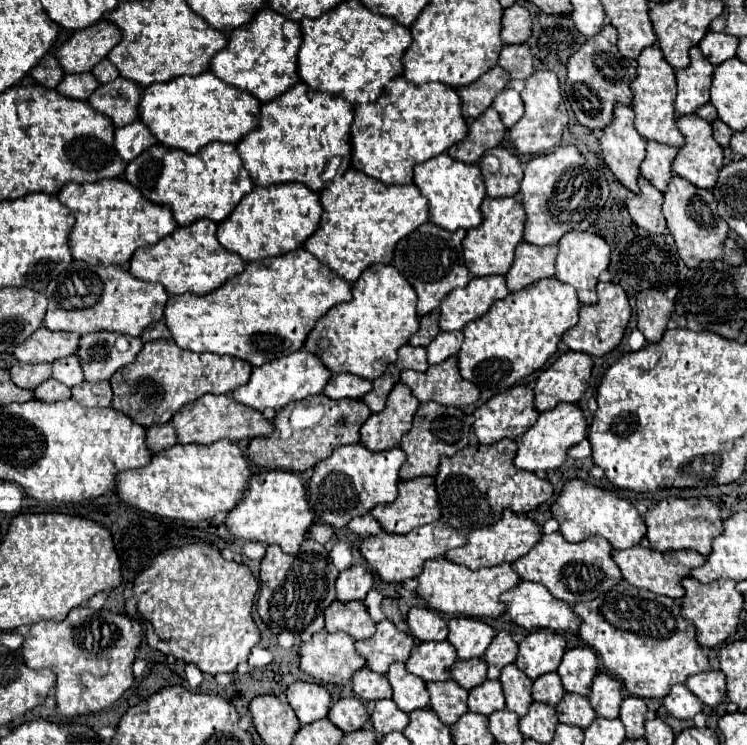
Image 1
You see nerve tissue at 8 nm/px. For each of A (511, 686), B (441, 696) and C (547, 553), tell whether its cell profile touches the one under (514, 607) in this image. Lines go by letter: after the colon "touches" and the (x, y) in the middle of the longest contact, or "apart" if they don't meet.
A: apart
B: apart
C: touches (548, 590)

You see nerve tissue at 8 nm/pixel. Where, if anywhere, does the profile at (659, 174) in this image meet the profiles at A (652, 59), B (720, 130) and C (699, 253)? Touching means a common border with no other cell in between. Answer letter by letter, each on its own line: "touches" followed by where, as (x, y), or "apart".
A: touches (662, 143)
B: apart
C: touches (667, 183)

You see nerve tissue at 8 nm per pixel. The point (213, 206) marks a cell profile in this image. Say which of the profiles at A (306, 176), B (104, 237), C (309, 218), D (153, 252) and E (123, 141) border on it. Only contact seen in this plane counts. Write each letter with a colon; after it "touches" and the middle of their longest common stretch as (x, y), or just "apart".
A: touches (243, 165)
B: touches (152, 201)
C: touches (236, 205)
D: touches (198, 219)
E: touches (141, 153)

